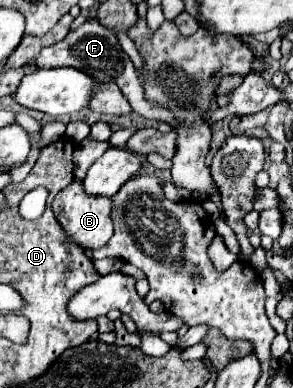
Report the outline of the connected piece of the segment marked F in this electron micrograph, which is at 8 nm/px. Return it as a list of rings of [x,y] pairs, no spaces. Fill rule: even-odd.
[[[95,18],[93,20],[87,20],[83,26],[79,26],[77,30],[69,32],[65,40],[61,40],[59,44],[53,44],[53,46],[47,46],[41,50],[41,54],[31,60],[31,64],[39,64],[39,68],[59,68],[59,66],[73,66],[73,68],[79,68],[83,72],[87,72],[89,76],[93,76],[95,80],[99,82],[115,82],[121,92],[127,96],[127,100],[131,102],[131,108],[145,116],[145,118],[151,118],[151,120],[161,120],[161,122],[167,122],[169,126],[173,126],[175,118],[171,116],[169,110],[163,110],[163,108],[157,108],[155,104],[147,102],[145,96],[143,96],[143,86],[141,86],[141,80],[139,80],[139,74],[131,62],[131,58],[123,52],[123,48],[119,46],[117,42],[117,36],[113,32],[109,32],[105,26],[101,26]]]

